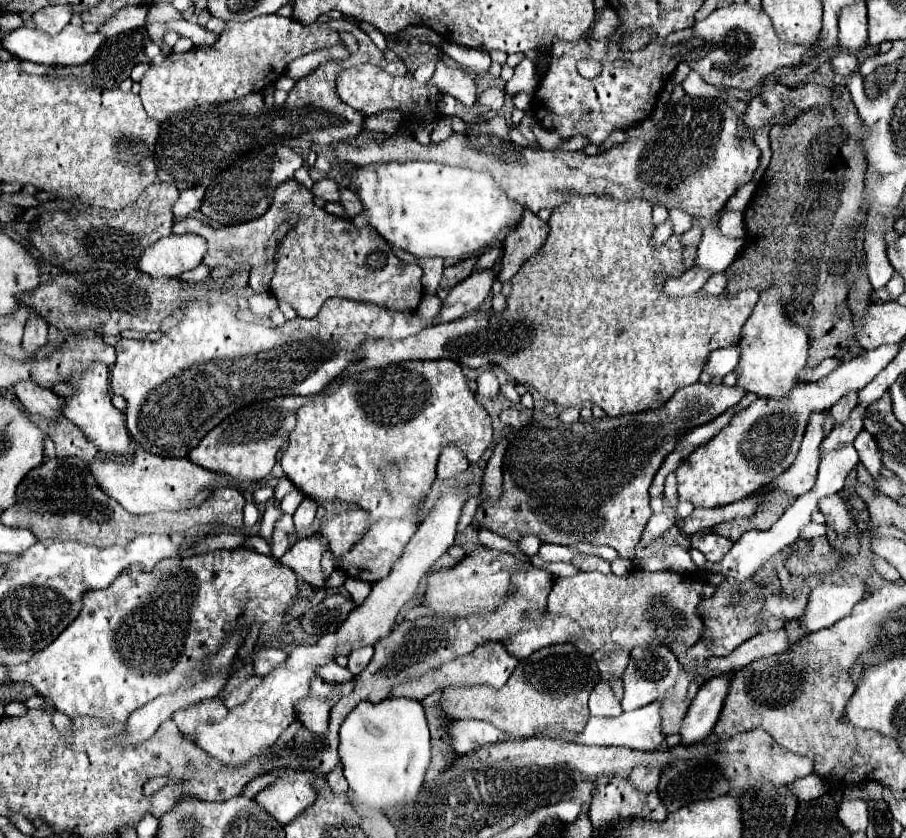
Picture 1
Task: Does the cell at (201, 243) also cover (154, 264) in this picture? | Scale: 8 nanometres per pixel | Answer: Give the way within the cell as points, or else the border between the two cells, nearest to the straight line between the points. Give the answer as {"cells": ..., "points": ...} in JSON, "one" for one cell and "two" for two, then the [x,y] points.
{"cells":"one","points":[[174,245]]}

